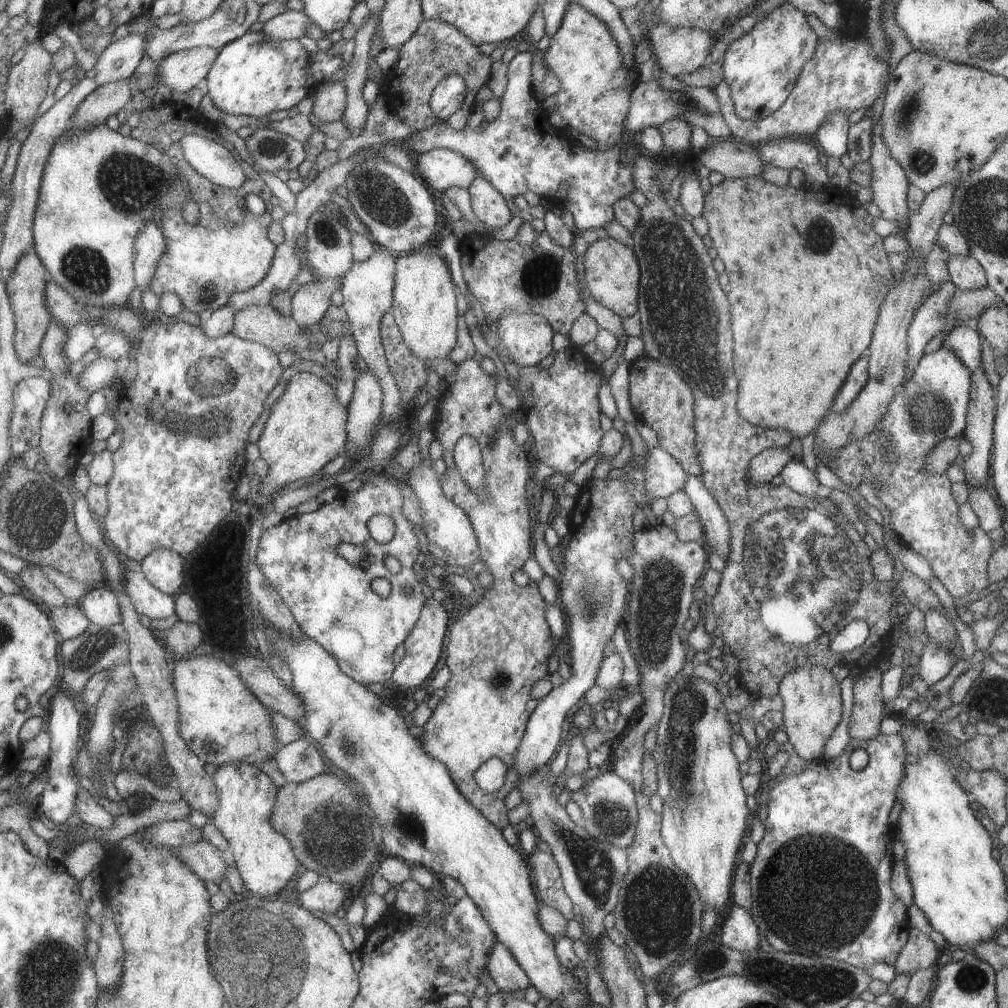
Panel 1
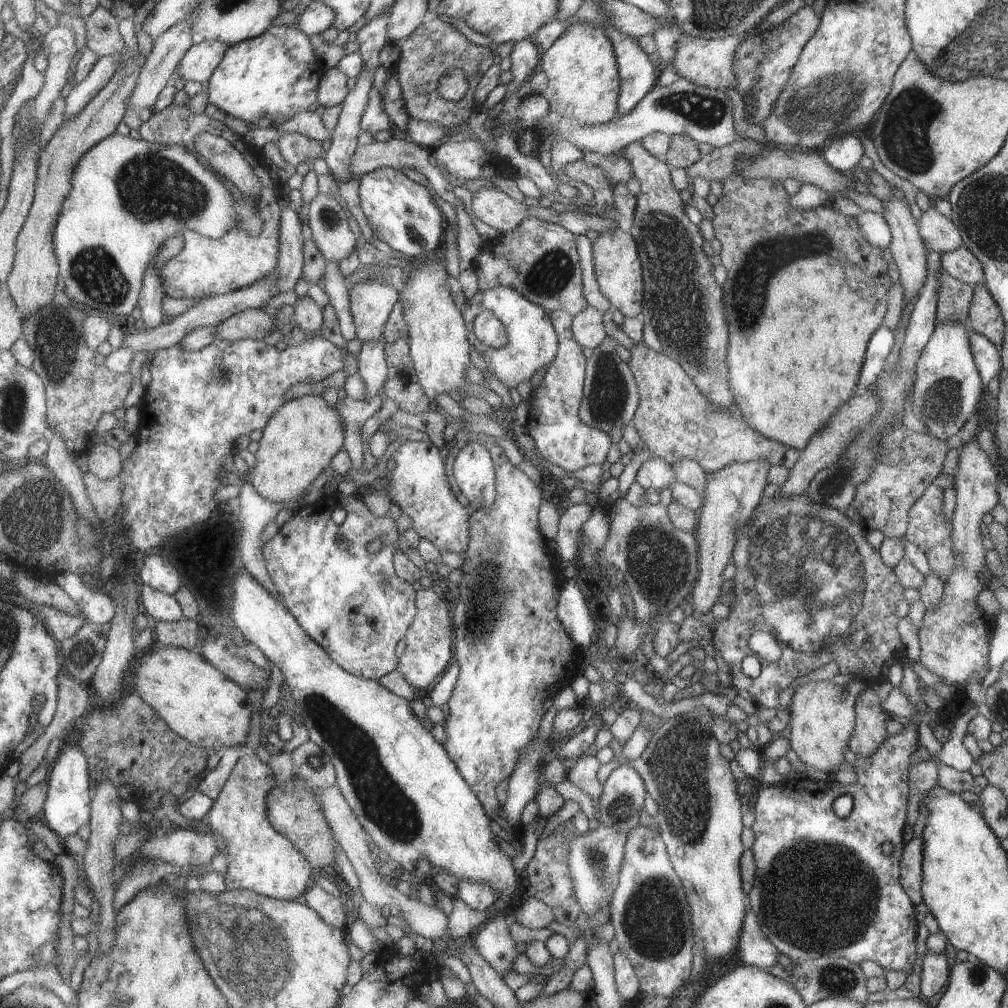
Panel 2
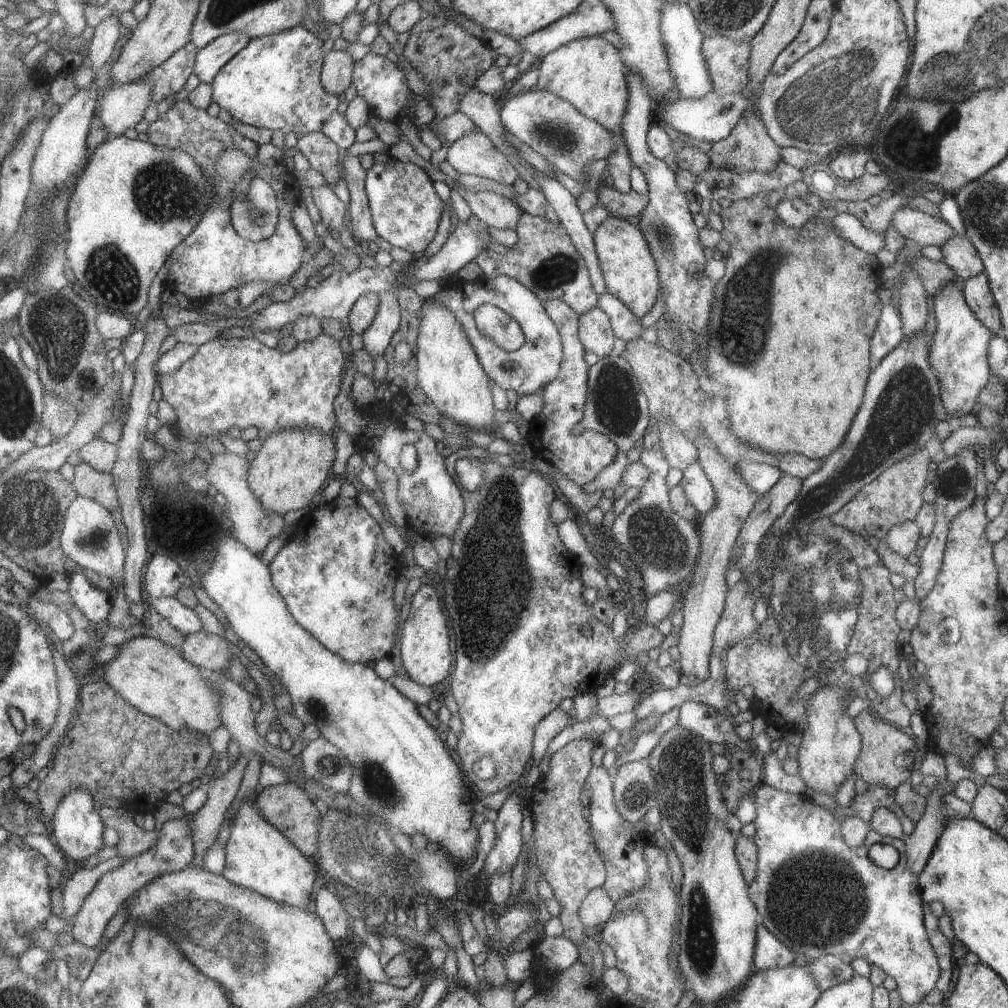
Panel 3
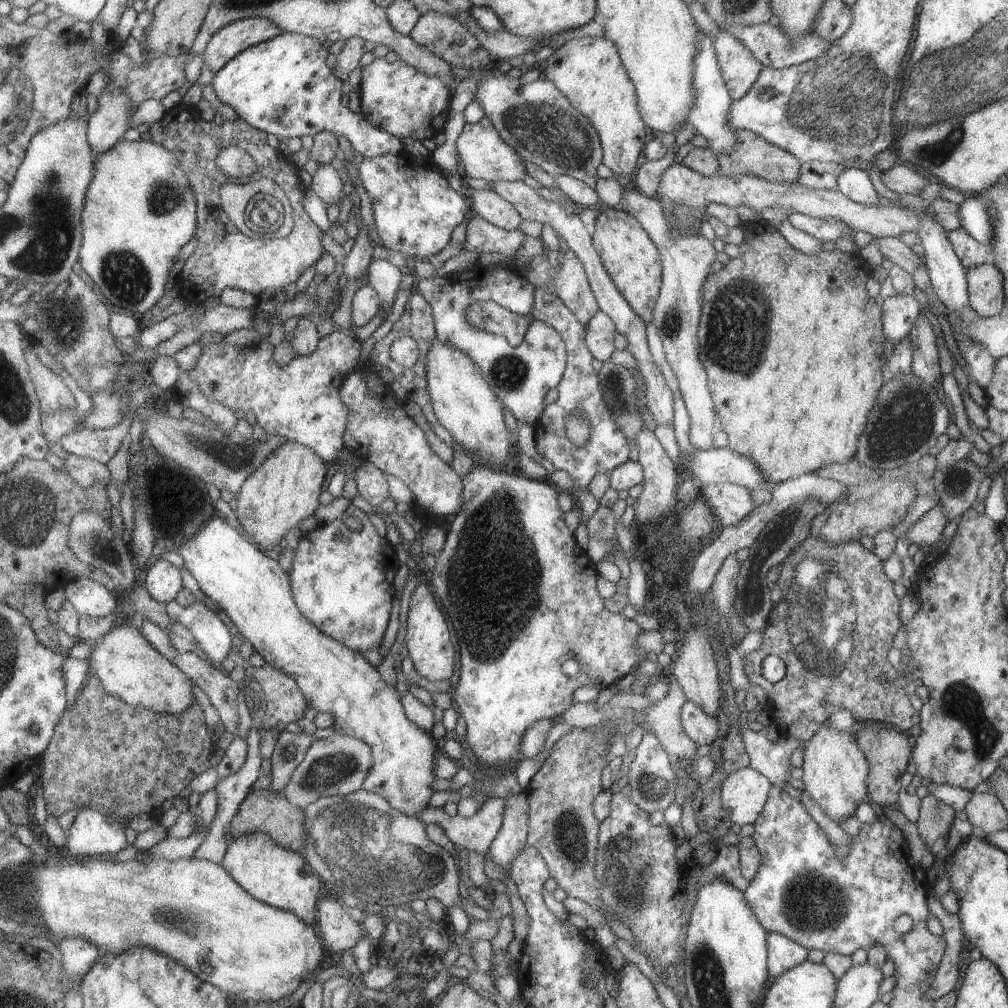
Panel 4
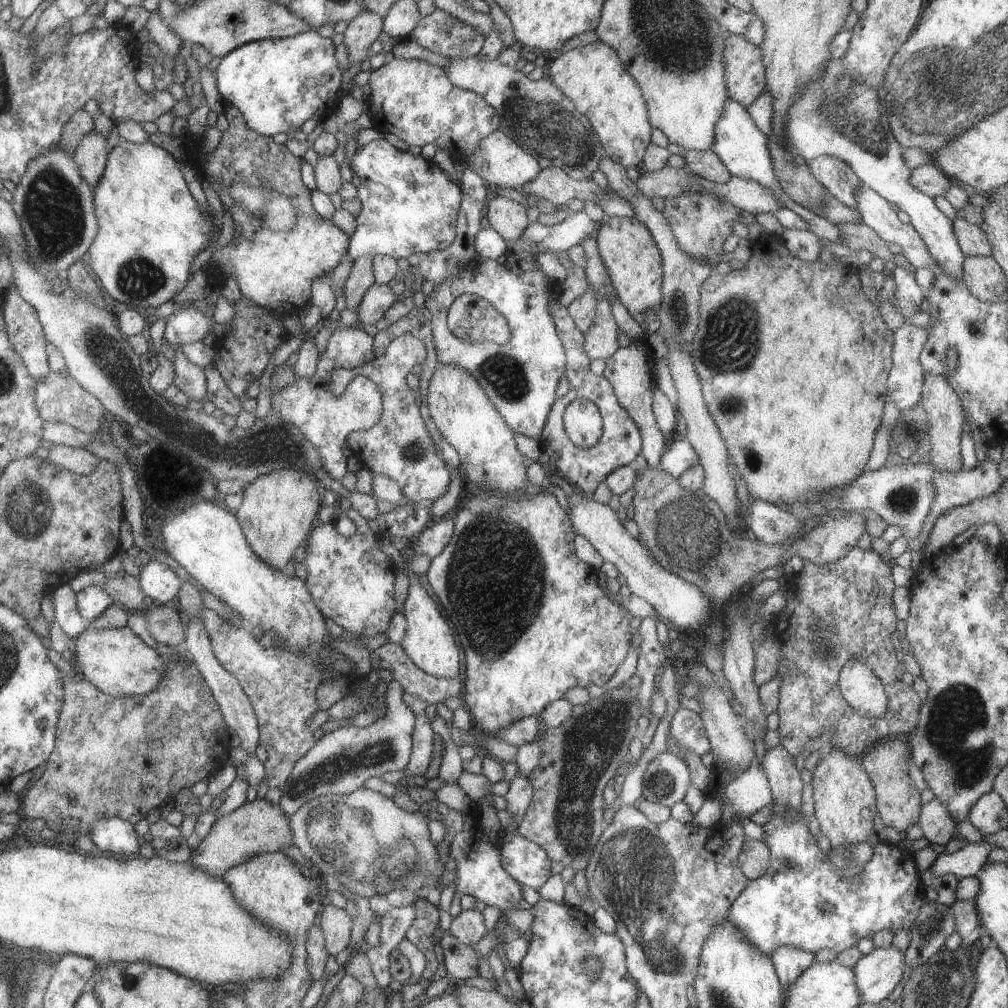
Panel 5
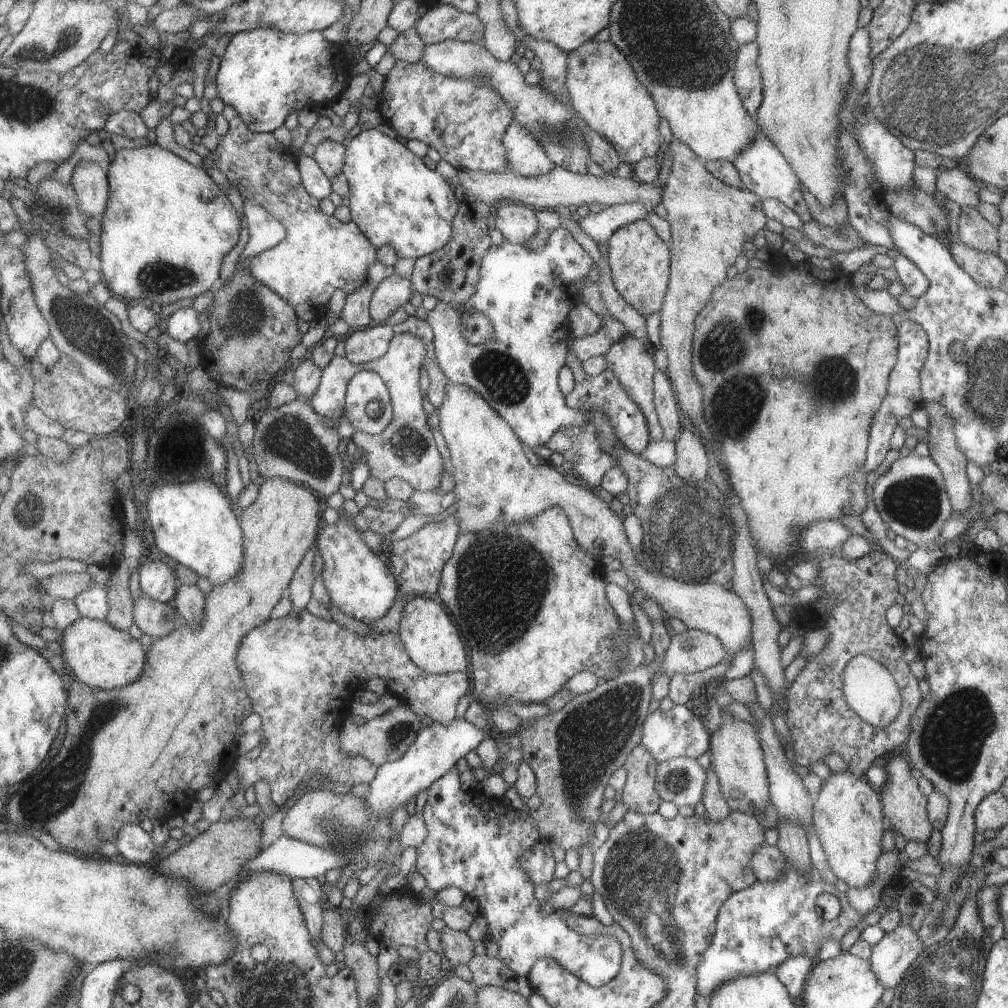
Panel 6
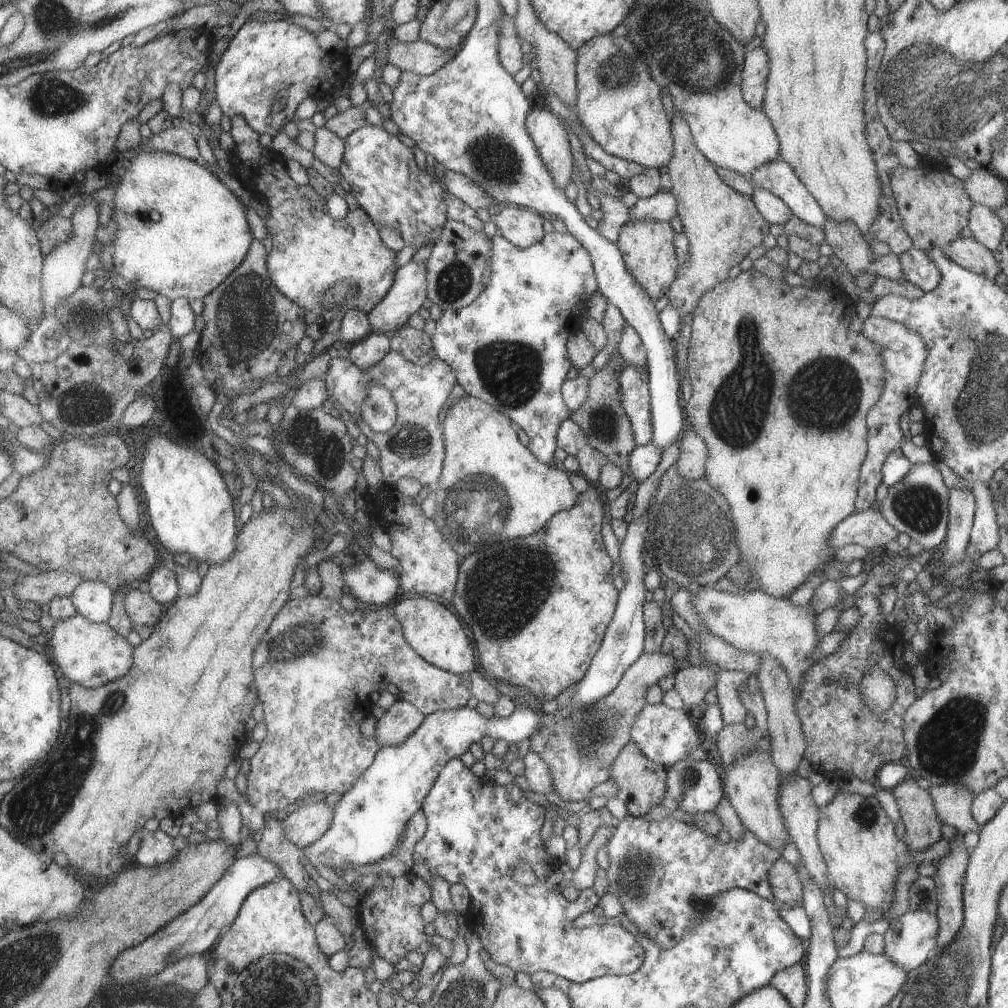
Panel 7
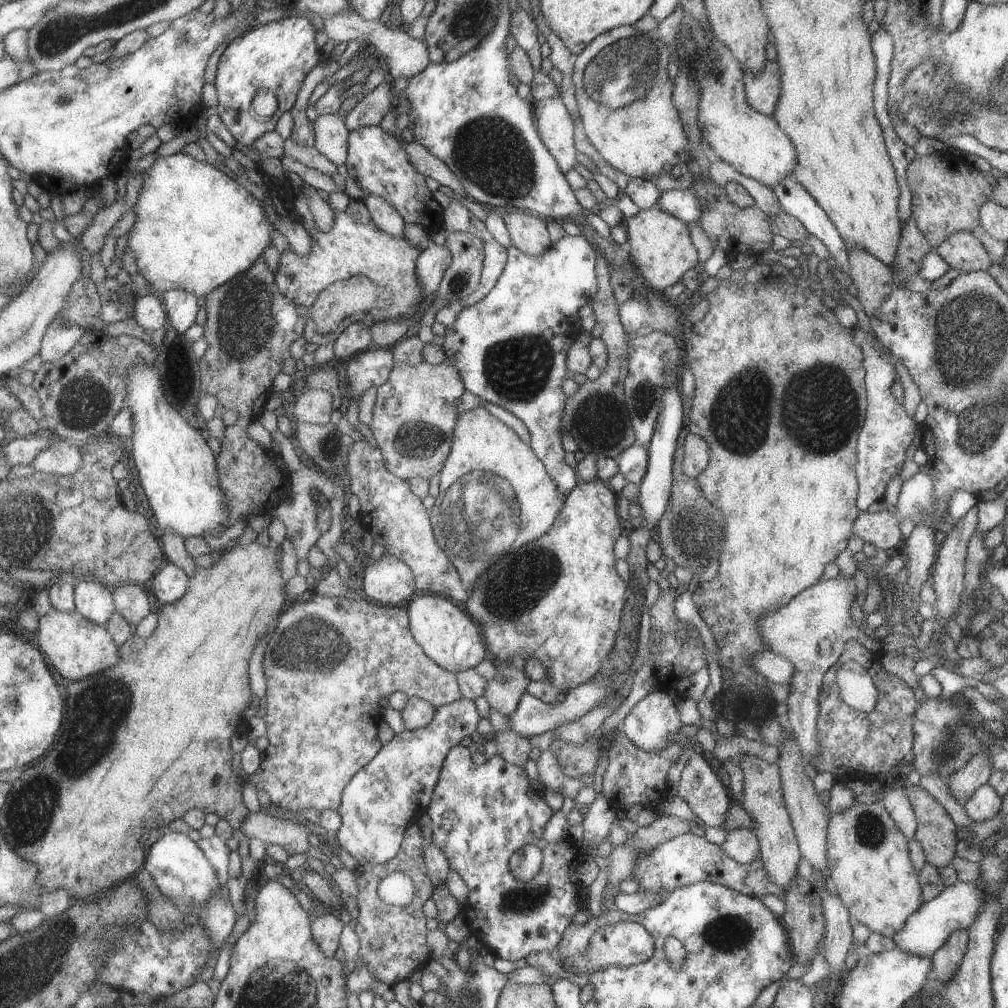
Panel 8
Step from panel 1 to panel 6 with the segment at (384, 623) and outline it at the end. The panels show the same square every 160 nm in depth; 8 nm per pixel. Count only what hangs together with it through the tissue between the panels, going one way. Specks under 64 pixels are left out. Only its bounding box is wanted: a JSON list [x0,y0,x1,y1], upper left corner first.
[315,512,399,623]

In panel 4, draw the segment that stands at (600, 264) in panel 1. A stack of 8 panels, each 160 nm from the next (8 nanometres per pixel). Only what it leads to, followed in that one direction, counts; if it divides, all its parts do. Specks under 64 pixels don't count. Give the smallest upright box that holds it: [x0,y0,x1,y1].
[592,206,661,326]

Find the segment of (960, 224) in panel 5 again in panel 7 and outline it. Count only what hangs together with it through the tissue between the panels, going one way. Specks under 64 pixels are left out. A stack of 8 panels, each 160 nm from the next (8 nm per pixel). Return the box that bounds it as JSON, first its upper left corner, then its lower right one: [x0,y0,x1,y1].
[967,205,1004,252]

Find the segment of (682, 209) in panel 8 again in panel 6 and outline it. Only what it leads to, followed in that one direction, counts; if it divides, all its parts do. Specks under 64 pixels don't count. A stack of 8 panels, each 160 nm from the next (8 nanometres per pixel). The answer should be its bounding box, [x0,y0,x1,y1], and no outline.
[576,203,653,245]

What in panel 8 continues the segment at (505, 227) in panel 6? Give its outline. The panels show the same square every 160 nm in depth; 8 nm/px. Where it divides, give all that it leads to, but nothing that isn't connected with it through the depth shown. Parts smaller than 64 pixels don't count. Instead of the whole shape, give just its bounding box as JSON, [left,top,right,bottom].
[502,210,551,255]

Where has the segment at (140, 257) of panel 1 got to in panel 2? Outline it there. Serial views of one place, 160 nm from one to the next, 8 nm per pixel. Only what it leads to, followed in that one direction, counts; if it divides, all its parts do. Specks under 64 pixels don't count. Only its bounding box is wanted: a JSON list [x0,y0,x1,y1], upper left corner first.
[137,262,165,329]

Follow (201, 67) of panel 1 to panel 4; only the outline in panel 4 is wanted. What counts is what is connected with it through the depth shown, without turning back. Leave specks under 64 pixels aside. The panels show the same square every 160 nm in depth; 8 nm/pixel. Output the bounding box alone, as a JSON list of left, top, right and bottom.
[201,18,283,74]

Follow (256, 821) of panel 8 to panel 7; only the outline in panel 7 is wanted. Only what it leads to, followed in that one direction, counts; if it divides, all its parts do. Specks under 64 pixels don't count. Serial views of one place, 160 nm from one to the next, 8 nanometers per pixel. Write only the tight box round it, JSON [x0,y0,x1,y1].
[282,800,334,849]

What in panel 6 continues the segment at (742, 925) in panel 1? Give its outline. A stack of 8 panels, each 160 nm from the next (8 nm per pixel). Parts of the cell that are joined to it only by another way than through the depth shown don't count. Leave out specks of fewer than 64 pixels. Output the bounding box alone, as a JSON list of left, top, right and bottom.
[773,955,814,998]

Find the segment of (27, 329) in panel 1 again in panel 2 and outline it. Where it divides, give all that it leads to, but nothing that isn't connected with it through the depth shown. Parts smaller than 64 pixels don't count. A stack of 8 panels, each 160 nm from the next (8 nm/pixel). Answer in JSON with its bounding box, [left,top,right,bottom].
[8,51,145,320]

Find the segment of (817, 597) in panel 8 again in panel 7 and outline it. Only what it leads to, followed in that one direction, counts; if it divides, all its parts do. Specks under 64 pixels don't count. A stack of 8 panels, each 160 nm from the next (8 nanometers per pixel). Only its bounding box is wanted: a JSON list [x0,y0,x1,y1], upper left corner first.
[689,585,821,700]

